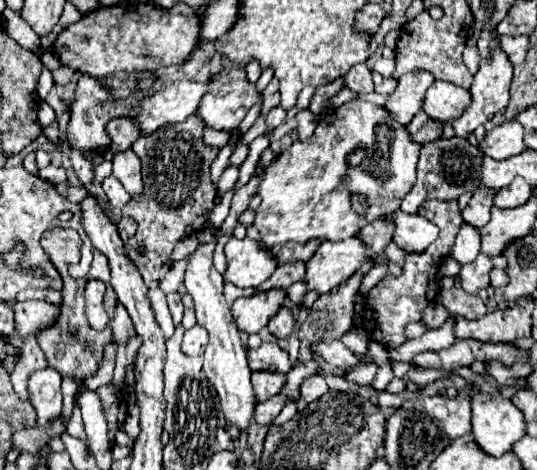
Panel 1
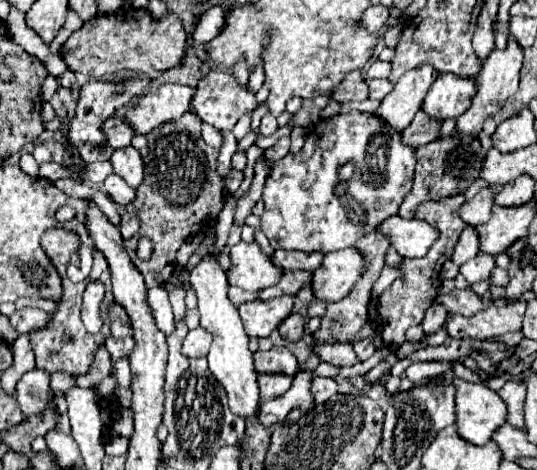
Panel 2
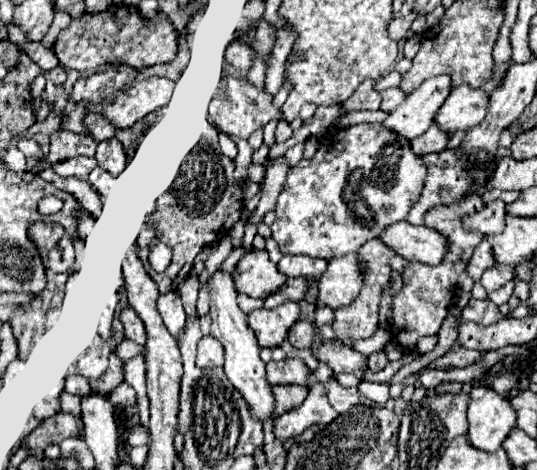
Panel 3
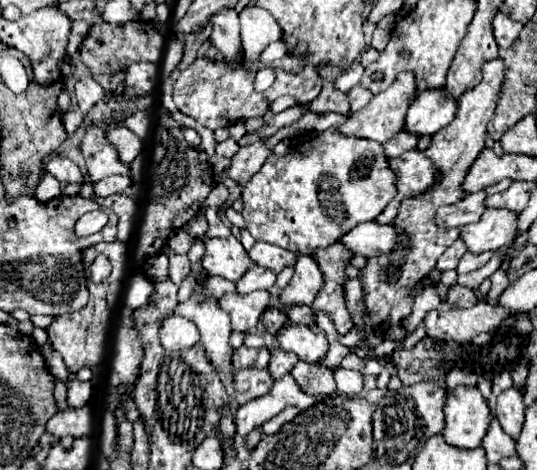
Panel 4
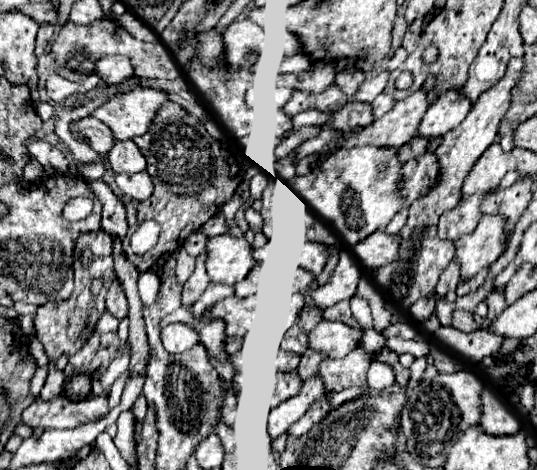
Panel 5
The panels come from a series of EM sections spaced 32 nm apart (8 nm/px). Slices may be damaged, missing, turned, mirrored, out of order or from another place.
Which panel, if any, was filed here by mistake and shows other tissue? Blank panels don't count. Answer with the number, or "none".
none

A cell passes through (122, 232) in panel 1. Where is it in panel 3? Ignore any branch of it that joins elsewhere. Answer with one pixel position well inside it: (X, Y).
(146, 234)

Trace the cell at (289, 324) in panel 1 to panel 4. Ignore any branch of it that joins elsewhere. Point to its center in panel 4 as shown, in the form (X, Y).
(273, 320)

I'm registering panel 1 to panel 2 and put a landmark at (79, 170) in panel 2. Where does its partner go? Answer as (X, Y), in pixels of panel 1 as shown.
(80, 174)

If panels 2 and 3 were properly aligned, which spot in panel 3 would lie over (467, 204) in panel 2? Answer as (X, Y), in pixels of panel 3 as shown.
(482, 212)

